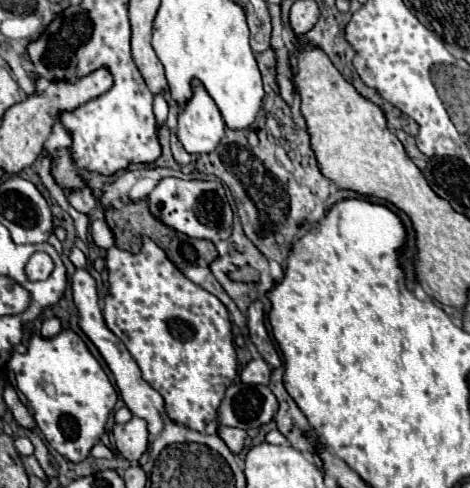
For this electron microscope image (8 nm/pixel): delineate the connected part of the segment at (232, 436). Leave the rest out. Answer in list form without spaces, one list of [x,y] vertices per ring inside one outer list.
[[[222,426],[222,428],[218,430],[218,436],[224,440],[224,444],[230,448],[232,454],[240,454],[240,450],[242,450],[242,446],[244,446],[244,438],[246,438],[246,432],[244,432],[244,430]]]

